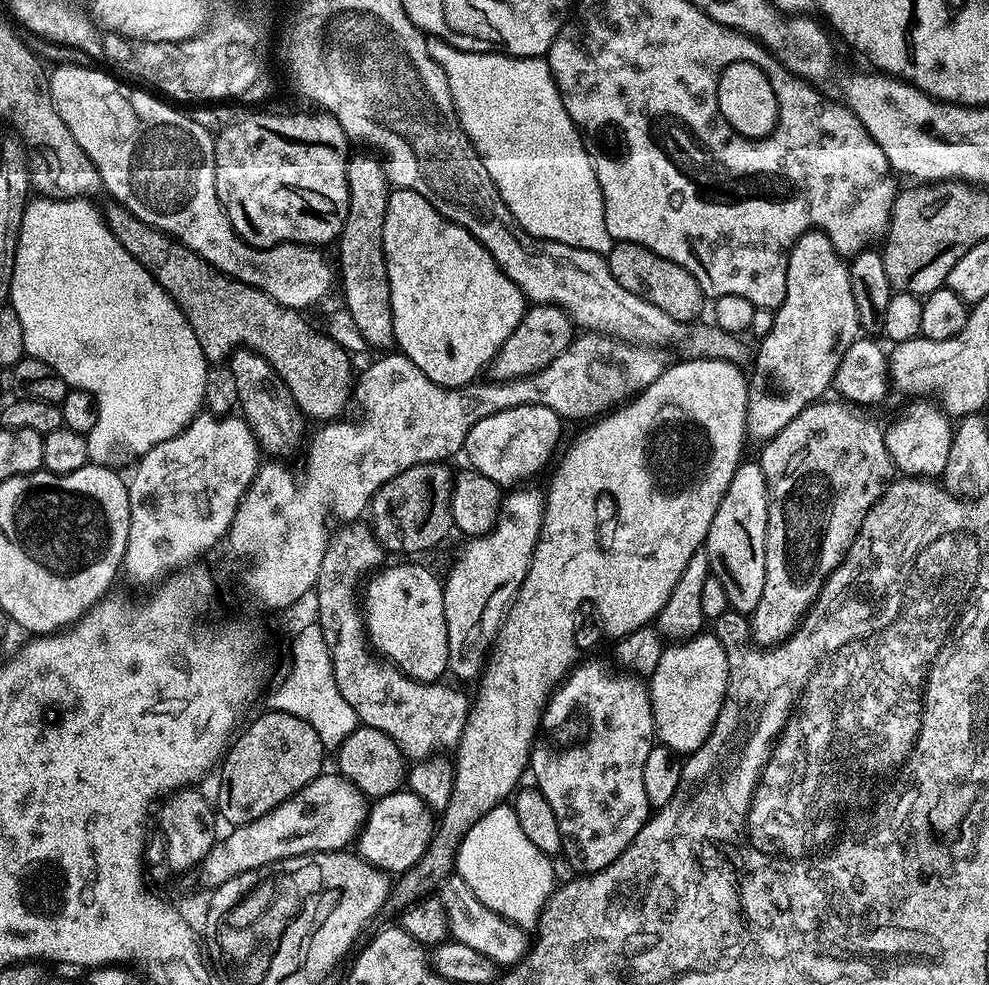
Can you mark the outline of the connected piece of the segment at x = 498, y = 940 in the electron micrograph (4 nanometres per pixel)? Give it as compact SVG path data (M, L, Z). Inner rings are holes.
M455 872L443 881L438 889L438 899L442 904L451 939L473 948L480 955L490 959L496 966L511 967L524 957L530 947L529 937L525 929L494 914L489 907L478 901L465 879Z

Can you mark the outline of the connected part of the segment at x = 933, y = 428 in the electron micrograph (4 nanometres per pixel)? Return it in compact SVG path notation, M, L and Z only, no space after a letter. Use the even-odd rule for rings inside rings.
M916 398L908 402L904 416L884 428L886 450L890 450L892 463L895 464L897 473L908 478L936 478L946 470L954 424L939 403L931 404L929 400L931 399Z

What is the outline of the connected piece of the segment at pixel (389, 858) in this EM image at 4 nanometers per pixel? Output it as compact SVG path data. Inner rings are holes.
M407 790L381 796L368 809L358 837L358 855L385 874L403 874L413 868L427 850L434 831L434 813L420 798Z

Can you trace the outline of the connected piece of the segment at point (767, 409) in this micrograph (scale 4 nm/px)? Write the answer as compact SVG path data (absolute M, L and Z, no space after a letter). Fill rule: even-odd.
M823 230L802 234L798 242L794 242L788 254L786 298L775 309L775 314L770 334L759 341L756 365L750 371L748 382L748 436L757 436L760 442L771 440L774 434L778 434L778 430L782 430L782 426L786 426L786 422L817 403L827 393L824 391L833 387L836 371L846 350L850 350L862 332L858 306L854 306L854 290L851 289L848 264Z

